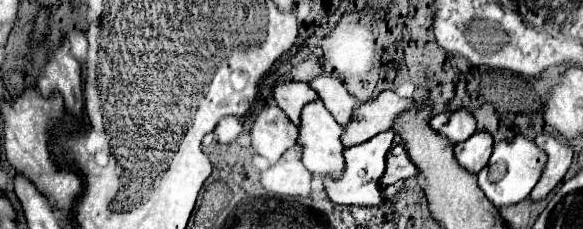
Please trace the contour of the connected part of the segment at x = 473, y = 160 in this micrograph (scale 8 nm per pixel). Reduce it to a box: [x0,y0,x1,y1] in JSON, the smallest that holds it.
[455,132,493,174]

